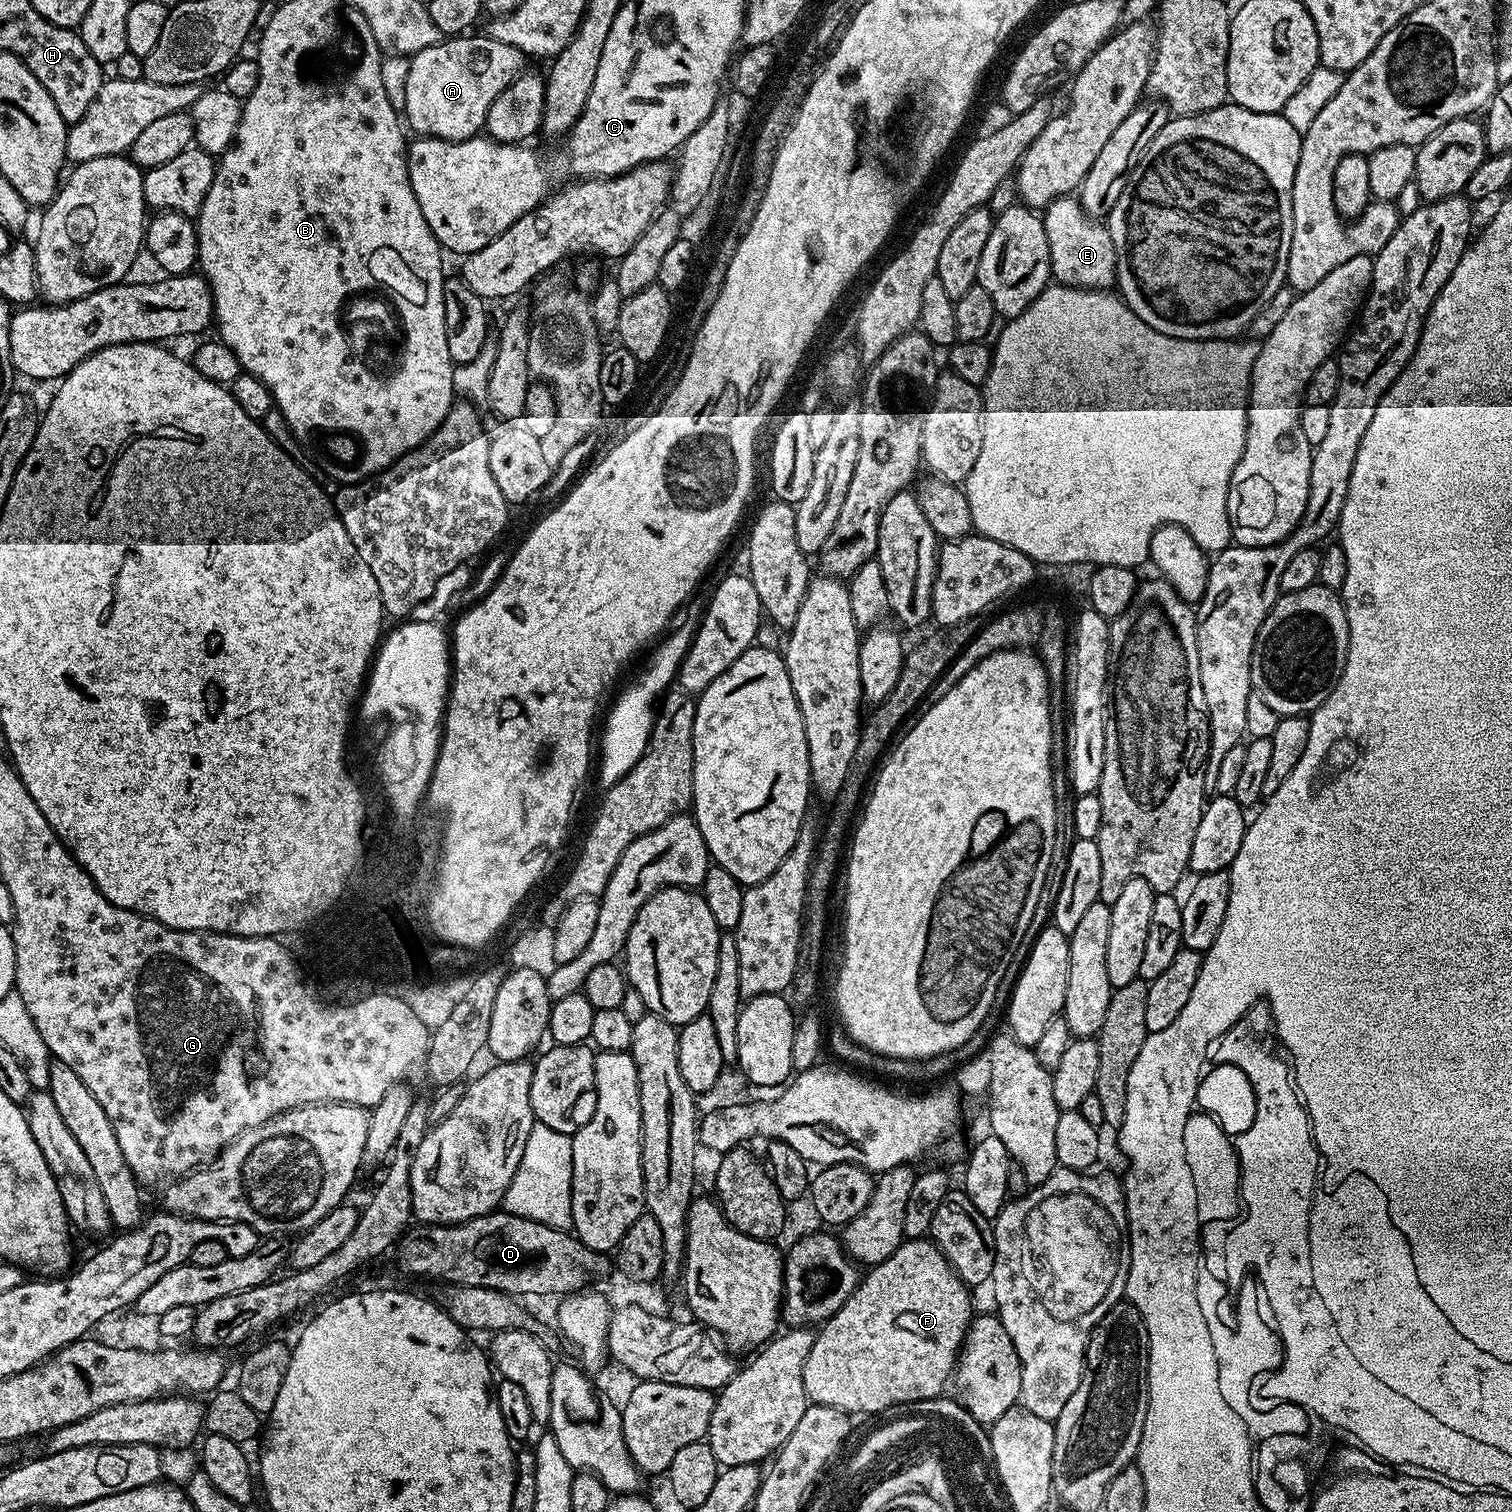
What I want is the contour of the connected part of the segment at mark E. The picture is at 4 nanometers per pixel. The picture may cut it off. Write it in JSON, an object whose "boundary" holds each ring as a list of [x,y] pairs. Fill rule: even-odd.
{"boundary":[[[1061,196],[1043,209],[1042,219],[1050,246],[1052,280],[1065,288],[1094,288],[1108,290],[1116,282],[1116,251],[1114,238],[1107,227],[1084,212],[1079,199]]]}

